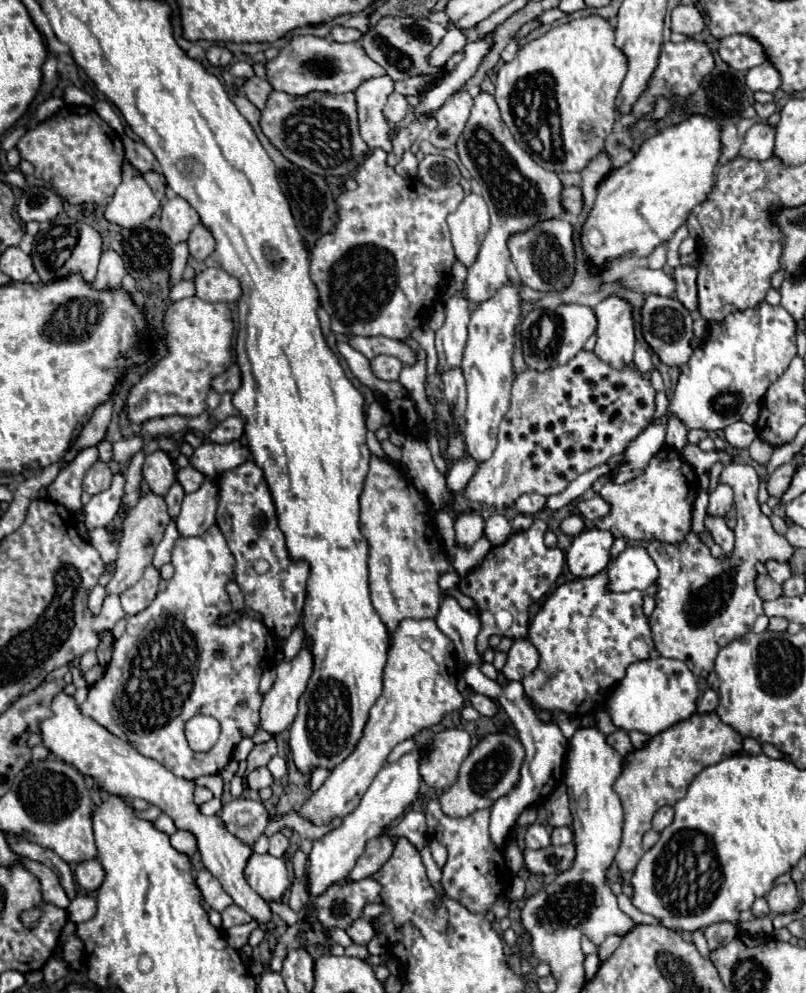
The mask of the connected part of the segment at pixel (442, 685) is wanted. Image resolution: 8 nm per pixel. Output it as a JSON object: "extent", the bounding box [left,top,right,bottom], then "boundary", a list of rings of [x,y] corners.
{"extent":[301,618,463,824],"boundary":[[[407,618],[393,634],[389,658],[383,674],[383,694],[373,704],[363,736],[355,750],[331,770],[325,784],[305,802],[301,816],[313,824],[327,824],[333,816],[345,818],[351,814],[377,772],[385,766],[389,752],[403,740],[413,738],[423,728],[429,728],[447,712],[463,708],[463,696],[457,690],[457,656],[451,640],[435,628],[433,618]]]}

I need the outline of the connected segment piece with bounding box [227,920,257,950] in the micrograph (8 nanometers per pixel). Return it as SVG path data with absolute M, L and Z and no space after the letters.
M251 920L251 922L247 922L247 924L237 924L237 926L233 926L233 928L227 930L227 942L231 944L231 948L239 950L239 948L249 940L249 934L251 934L255 928L257 928L257 922L255 922L255 920Z

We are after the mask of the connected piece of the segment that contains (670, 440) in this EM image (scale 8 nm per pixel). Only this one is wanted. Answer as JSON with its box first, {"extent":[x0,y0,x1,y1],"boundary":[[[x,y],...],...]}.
{"extent":[667,418,687,452],"boundary":[[[675,418],[667,422],[667,446],[675,448],[677,452],[681,452],[687,446],[687,428]]]}

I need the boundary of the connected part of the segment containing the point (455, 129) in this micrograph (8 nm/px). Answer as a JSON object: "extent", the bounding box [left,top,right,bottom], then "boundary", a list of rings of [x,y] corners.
{"extent":[431,92,473,148],"boundary":[[[457,92],[447,100],[439,112],[435,114],[435,120],[439,122],[437,128],[431,132],[431,144],[437,148],[455,148],[455,140],[459,138],[459,132],[463,132],[463,124],[467,122],[469,110],[471,110],[473,98],[469,92]]]}

